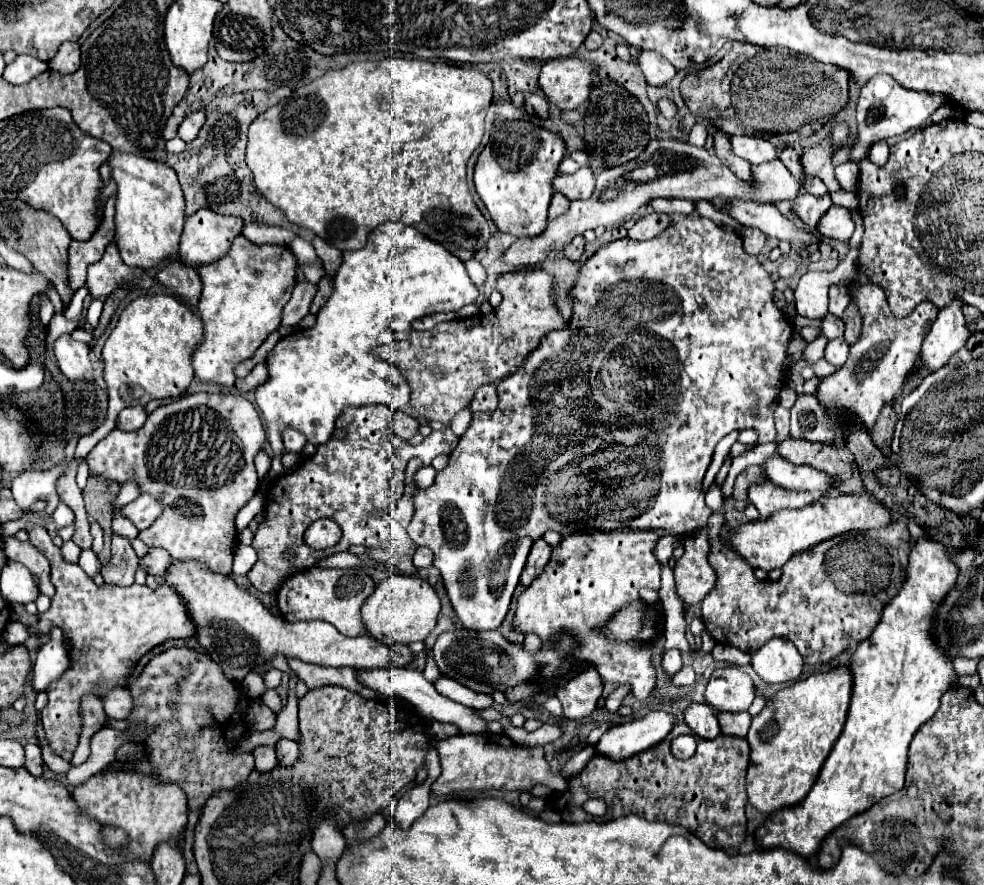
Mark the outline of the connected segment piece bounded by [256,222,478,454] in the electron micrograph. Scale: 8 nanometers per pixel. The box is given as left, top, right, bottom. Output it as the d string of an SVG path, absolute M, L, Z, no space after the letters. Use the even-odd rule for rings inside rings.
M396 222L380 224L380 228L368 236L368 244L364 248L344 252L344 262L332 280L332 296L318 310L316 324L308 330L296 330L284 336L276 344L266 360L270 374L268 382L256 388L256 404L262 410L268 442L276 454L282 454L284 450L280 436L284 428L296 428L310 444L318 446L330 440L336 420L342 416L344 408L386 404L390 410L398 410L406 406L410 402L408 382L398 368L374 354L374 348L388 342L406 340L410 334L410 324L416 318L434 312L460 310L474 304L478 298L478 286L470 280L462 260L452 256L444 246L428 240L416 228Z

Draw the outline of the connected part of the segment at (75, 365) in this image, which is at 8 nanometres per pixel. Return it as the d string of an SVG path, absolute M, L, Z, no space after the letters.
M70 334L60 336L54 342L54 354L62 374L70 382L86 382L92 370L92 362L88 358L88 344L72 340Z

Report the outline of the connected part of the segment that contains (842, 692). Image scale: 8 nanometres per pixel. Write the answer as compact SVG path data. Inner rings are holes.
M840 664L828 672L812 674L806 680L798 680L796 684L778 690L766 702L764 710L752 718L752 726L746 736L750 744L750 762L752 762L746 774L746 792L748 792L748 802L754 808L758 808L760 812L774 812L798 804L808 794L808 790L818 778L818 772L826 756L830 754L834 742L838 740L844 728L846 712L850 708L850 696L852 696L852 670L848 664Z

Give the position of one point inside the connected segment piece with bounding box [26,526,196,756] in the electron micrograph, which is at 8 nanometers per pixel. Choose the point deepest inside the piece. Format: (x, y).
(111, 628)

